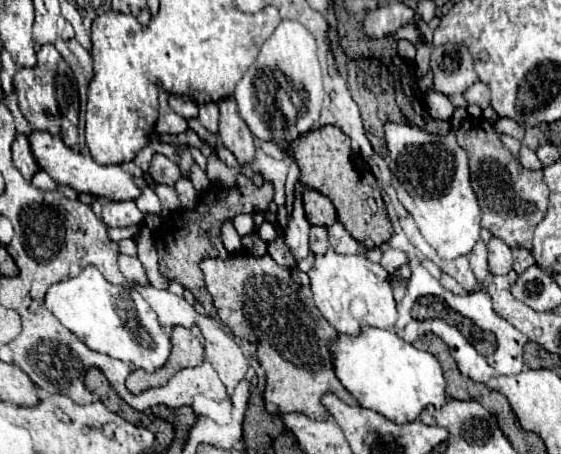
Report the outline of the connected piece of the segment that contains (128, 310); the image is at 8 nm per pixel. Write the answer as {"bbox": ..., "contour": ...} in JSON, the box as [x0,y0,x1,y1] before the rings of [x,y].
{"bbox":[45,265,171,373],"contour":[[[93,265],[85,267],[77,277],[51,285],[45,295],[45,307],[89,349],[125,363],[133,363],[147,373],[163,367],[171,353],[169,335],[163,331],[157,315],[137,293],[137,289],[109,285],[109,281],[105,281]]]}

